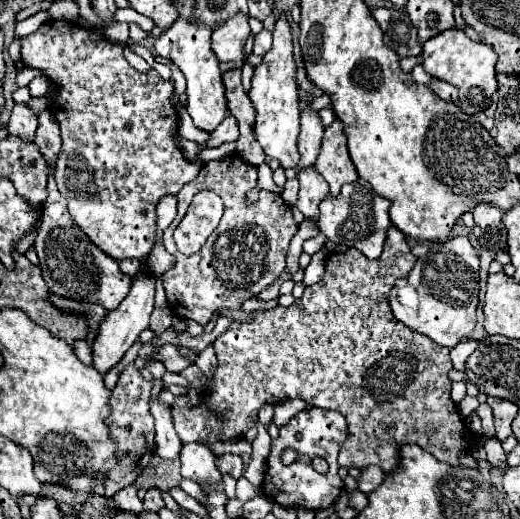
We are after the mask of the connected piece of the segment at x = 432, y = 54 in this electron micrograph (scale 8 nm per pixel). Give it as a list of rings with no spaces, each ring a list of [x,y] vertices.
[[[449,29],[423,43],[421,59],[423,59],[421,63],[429,75],[443,79],[443,81],[451,83],[453,87],[457,87],[461,111],[479,113],[491,105],[491,95],[499,87],[497,79],[495,79],[497,51],[493,51],[493,47],[471,41],[461,29]]]

